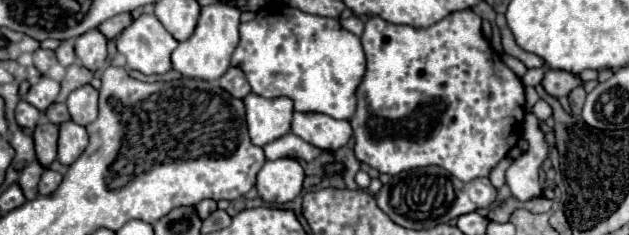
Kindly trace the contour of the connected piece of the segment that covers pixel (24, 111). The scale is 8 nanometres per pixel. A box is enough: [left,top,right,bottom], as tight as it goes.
[16,102,42,130]

